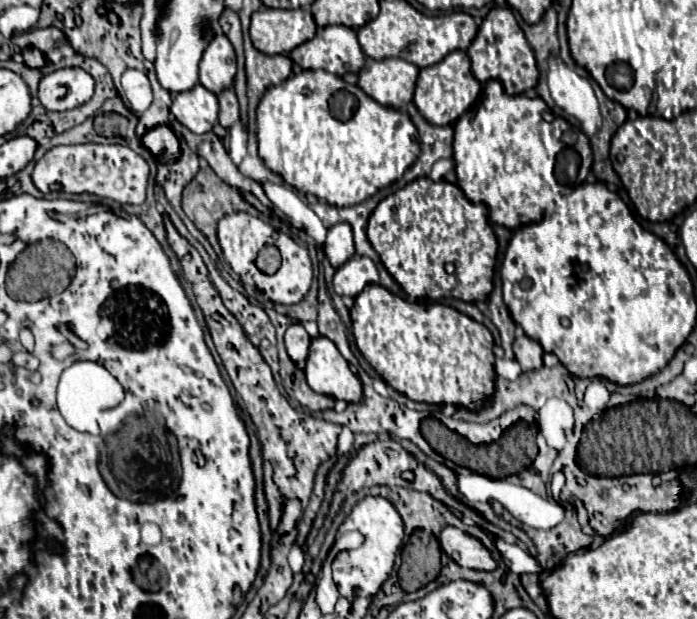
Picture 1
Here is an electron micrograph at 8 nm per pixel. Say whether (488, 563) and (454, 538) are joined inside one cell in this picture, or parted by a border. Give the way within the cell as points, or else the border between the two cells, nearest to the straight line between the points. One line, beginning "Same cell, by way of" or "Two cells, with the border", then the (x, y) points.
Same cell, by way of (470, 553)

